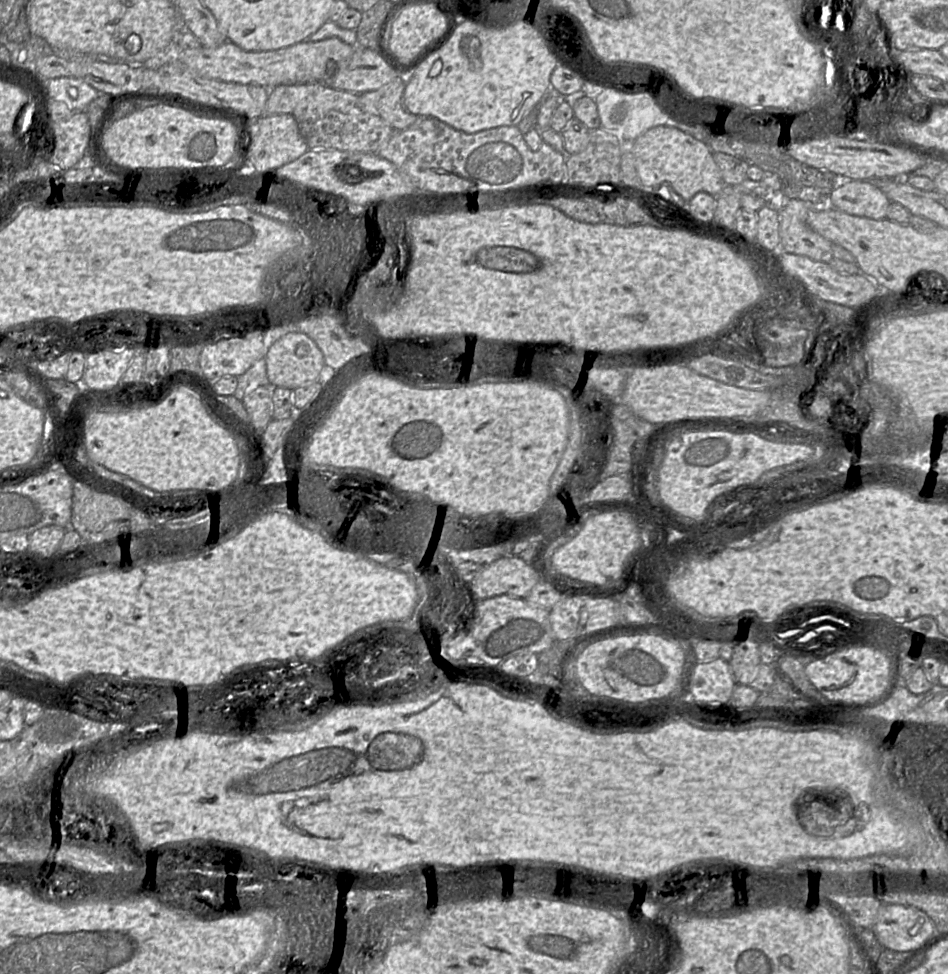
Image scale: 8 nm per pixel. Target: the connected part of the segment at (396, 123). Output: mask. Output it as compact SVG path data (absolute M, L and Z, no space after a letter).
M398 76L377 90L360 94L360 97L369 112L378 114L395 131L402 131L419 119L404 105L404 90L405 83Z

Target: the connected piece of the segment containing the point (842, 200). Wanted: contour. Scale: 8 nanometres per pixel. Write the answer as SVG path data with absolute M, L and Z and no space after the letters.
M840 181L828 197L830 207L873 220L886 219L890 203L884 192L870 181Z

